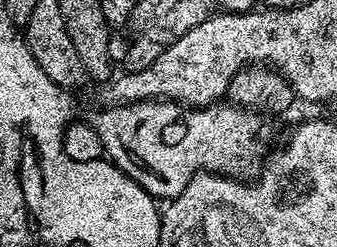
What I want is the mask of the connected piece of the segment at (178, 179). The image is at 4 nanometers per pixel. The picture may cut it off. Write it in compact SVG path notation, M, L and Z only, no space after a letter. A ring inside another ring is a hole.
M134 101L131 105L102 107L92 117L94 130L100 135L102 152L122 173L126 173L137 185L155 199L173 199L197 173L220 173L223 177L254 179L264 161L258 132L262 125L259 114L240 109L229 103L215 103L205 107L183 107L176 101Z

